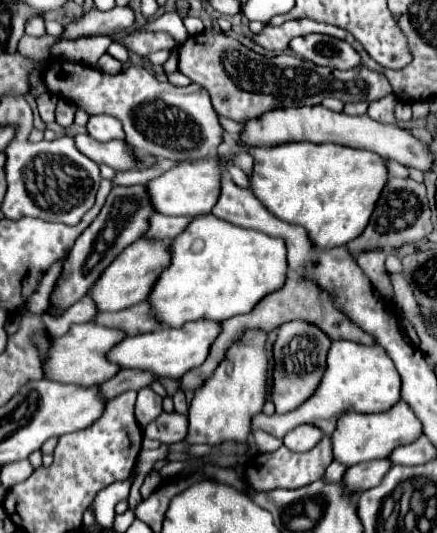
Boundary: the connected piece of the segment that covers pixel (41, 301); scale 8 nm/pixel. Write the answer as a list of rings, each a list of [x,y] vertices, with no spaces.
[[[67,256],[54,263],[40,281],[37,290],[29,297],[27,308],[34,312],[42,314],[49,308],[49,297],[54,285],[62,271],[63,264]]]

